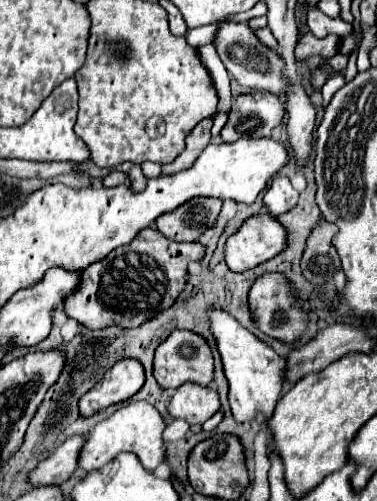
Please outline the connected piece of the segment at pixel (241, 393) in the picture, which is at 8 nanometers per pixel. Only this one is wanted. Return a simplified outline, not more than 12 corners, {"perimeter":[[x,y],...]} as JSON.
{"perimeter":[[208,309],[236,421],[266,419],[284,359],[232,315]]}

